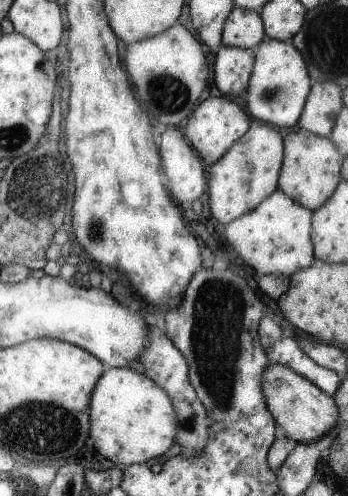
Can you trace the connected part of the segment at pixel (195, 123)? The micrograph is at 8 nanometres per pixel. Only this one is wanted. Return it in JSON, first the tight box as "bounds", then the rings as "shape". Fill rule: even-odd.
{"bounds":[186,96,250,166],"shape":[[[226,96],[208,97],[188,118],[186,135],[188,135],[189,142],[192,143],[192,147],[200,152],[200,157],[211,166],[218,162],[226,151],[247,133],[248,125],[250,125],[248,115],[236,103],[228,101]]]}

